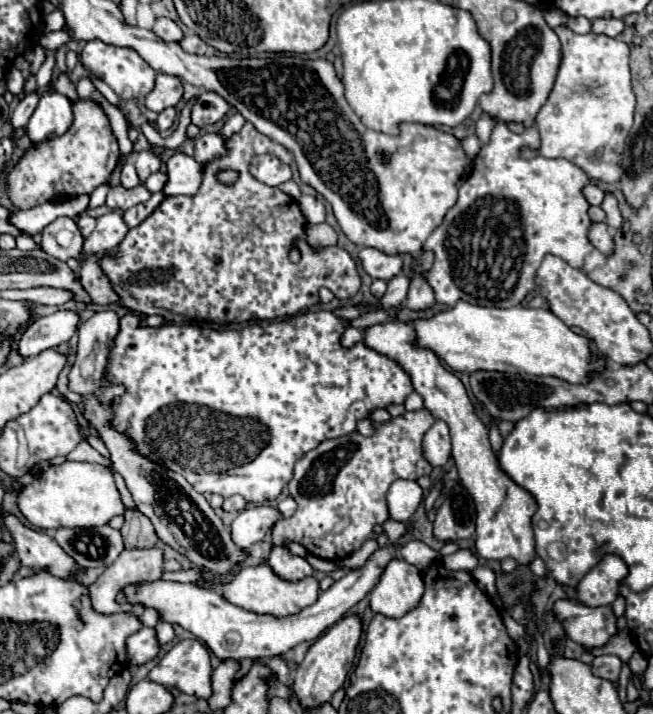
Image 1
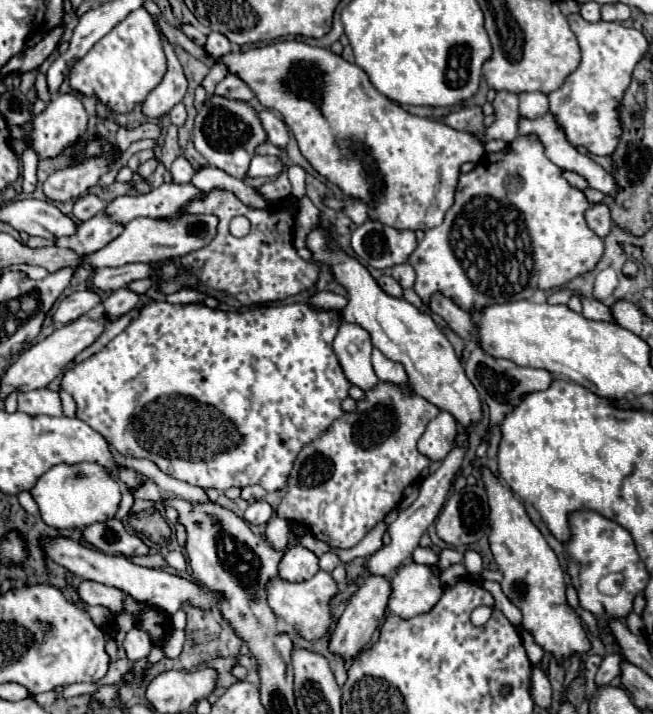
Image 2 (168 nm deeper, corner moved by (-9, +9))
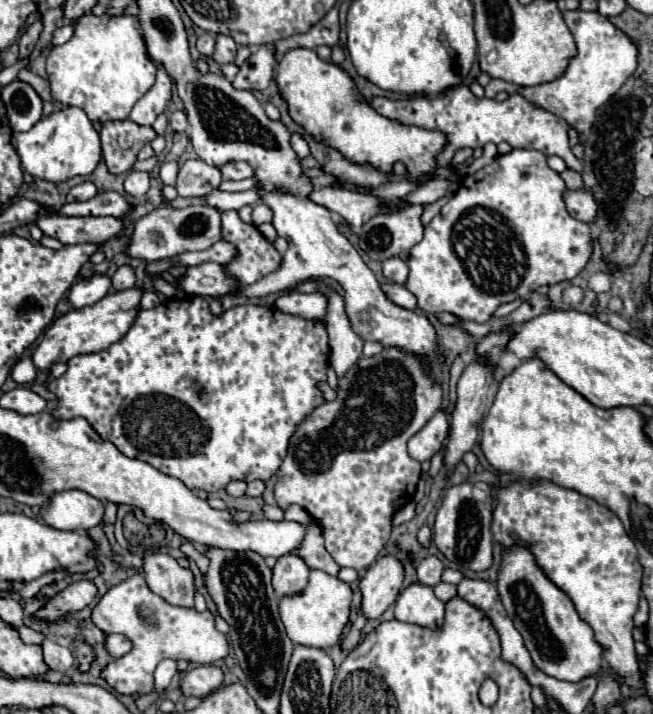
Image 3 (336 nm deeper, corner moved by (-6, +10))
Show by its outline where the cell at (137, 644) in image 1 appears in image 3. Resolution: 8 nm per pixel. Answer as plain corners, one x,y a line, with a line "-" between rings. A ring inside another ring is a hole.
112,633
112,635
106,635
106,639
104,639
104,647
106,647
106,651
108,651
110,657
118,659
118,657
126,655
126,653
132,649
132,643
128,641
128,637

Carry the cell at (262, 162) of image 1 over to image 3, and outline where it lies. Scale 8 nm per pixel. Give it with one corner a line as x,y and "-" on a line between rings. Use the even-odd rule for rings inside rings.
230,161
228,165
220,167
220,173
224,179
232,179
232,181
240,181
240,179
248,179
254,175
252,167
244,161

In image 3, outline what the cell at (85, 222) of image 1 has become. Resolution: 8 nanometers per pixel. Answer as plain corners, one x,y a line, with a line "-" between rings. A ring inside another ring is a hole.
84,181
84,183
74,185
74,187
70,189
68,201
70,201
70,203
72,203
72,201
88,201
88,199
92,199
96,193
98,193
96,185
90,183
90,181

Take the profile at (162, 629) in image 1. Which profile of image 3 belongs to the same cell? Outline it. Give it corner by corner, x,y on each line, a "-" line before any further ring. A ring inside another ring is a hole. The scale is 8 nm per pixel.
164,659
156,667
156,673
154,673
154,679
156,679
154,681
154,689
156,689
156,693
164,693
166,691
166,687
170,685
174,673
176,673
176,661
172,661
172,659

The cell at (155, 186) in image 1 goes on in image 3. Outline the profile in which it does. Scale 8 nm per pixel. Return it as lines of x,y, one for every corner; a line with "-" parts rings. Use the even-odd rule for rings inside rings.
196,159
196,161
186,161
180,167
176,189
178,189
178,195
184,199
202,199
212,189
216,189
220,181
222,181
222,175
216,167
210,167
204,161

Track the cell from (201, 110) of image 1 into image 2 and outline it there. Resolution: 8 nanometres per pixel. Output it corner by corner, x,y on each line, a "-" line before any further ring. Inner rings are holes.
229,74
225,76
217,88
215,88
215,94
223,96
223,98
235,98
239,102
249,102
253,98
253,92
247,88
247,84
243,80
239,80
235,74

